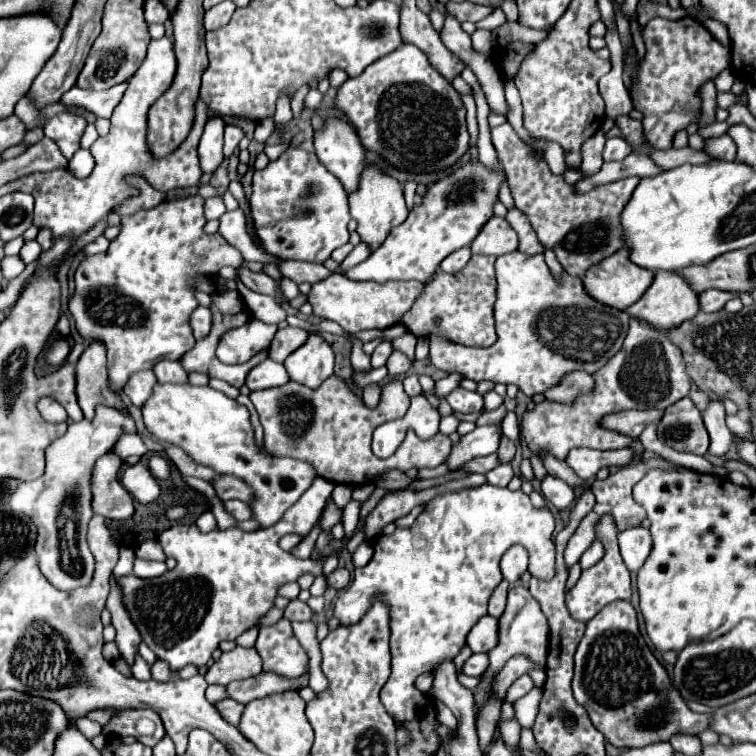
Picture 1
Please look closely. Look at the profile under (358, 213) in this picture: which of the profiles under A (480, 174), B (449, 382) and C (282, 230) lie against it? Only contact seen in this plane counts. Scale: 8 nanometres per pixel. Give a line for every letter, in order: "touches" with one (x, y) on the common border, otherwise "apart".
A: touches (391, 230)
B: apart
C: touches (348, 206)

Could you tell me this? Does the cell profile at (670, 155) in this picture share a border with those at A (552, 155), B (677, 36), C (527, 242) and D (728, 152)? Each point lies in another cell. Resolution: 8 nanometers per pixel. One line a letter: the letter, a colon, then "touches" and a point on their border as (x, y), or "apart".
A: apart
B: touches (663, 149)
C: apart
D: touches (706, 152)

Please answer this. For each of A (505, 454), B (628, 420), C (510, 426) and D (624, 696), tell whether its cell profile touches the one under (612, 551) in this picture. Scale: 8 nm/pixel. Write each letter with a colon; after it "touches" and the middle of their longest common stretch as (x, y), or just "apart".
A: apart
B: apart
C: apart
D: touches (605, 606)

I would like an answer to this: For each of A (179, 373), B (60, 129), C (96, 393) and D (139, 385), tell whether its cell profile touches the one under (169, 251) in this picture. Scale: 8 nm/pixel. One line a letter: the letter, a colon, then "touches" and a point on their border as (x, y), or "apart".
A: touches (163, 359)
B: apart
C: touches (106, 364)
D: touches (134, 373)

